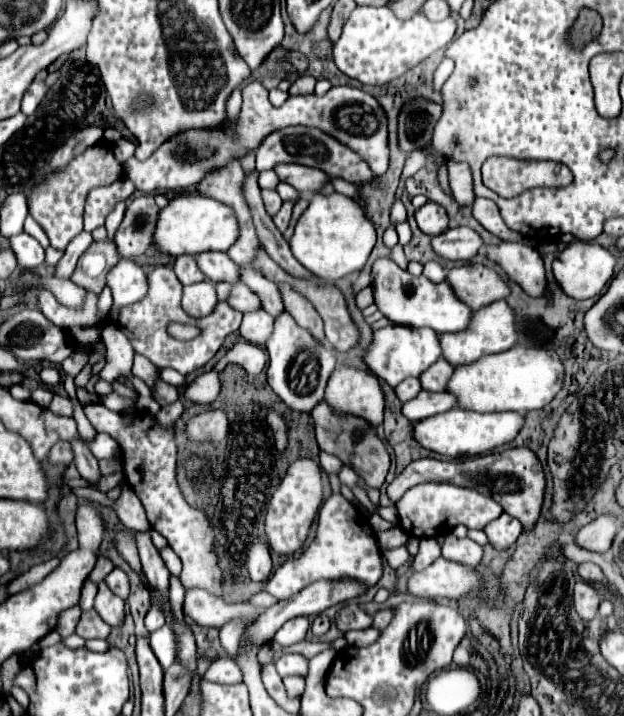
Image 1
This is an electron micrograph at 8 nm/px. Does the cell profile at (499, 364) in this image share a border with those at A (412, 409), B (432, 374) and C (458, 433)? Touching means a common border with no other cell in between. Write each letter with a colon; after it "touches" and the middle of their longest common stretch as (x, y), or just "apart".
A: touches (454, 395)
B: touches (450, 378)
C: touches (490, 411)

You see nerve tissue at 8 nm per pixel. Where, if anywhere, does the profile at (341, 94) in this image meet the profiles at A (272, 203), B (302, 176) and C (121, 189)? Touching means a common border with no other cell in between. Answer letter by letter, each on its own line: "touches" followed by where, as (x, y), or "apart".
A: apart
B: apart
C: touches (133, 182)

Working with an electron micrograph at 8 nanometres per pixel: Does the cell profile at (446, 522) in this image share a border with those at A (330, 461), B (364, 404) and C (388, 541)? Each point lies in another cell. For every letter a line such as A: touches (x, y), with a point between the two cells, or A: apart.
A: apart
B: apart
C: touches (403, 529)

